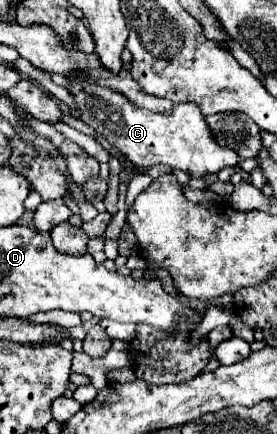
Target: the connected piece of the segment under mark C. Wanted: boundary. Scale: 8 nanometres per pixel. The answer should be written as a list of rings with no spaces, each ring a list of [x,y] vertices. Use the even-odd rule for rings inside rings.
[[[81,77],[71,79],[71,93],[81,111],[81,119],[139,167],[163,163],[173,169],[185,171],[193,179],[203,179],[205,175],[219,173],[225,167],[239,167],[237,153],[215,141],[211,129],[207,129],[205,115],[195,103],[175,105],[171,115],[161,115],[135,107],[121,93],[81,81]]]

